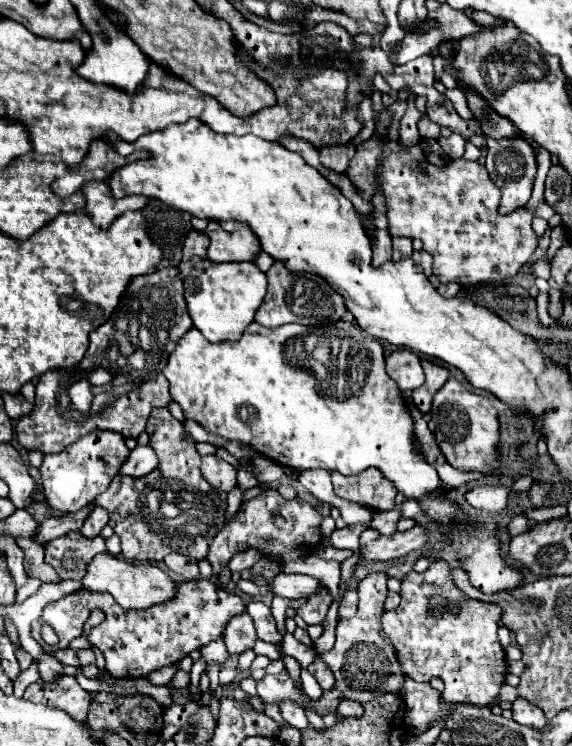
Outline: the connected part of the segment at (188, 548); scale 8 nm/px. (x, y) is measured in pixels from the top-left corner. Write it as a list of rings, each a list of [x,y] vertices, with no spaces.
[[[154,408],[146,432],[150,436],[150,448],[156,452],[160,464],[154,472],[146,474],[144,478],[128,478],[116,476],[106,492],[102,492],[94,504],[104,506],[110,512],[110,526],[122,540],[122,556],[134,562],[160,562],[170,552],[182,552],[194,560],[206,558],[210,540],[218,534],[218,528],[226,522],[226,494],[218,492],[208,486],[208,482],[200,474],[200,454],[194,448],[192,436],[188,436],[168,408]]]

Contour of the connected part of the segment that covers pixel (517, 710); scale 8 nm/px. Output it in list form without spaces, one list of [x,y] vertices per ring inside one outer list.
[[[516,698],[512,704],[512,712],[514,712],[514,720],[522,726],[530,726],[530,728],[544,728],[546,724],[546,716],[540,708],[536,708],[534,704],[528,704],[528,700],[524,698]]]

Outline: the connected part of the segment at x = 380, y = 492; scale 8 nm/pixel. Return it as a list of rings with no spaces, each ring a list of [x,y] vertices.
[[[368,468],[352,476],[332,472],[332,484],[334,492],[350,502],[368,506],[372,510],[394,508],[396,488],[382,476],[382,472],[378,472],[378,468]]]

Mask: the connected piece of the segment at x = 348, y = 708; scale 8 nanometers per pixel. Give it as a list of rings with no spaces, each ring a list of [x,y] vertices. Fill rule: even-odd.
[[[344,700],[342,706],[338,706],[338,714],[340,714],[340,716],[346,716],[346,718],[362,718],[364,708],[362,708],[362,704],[358,704],[358,702]]]

